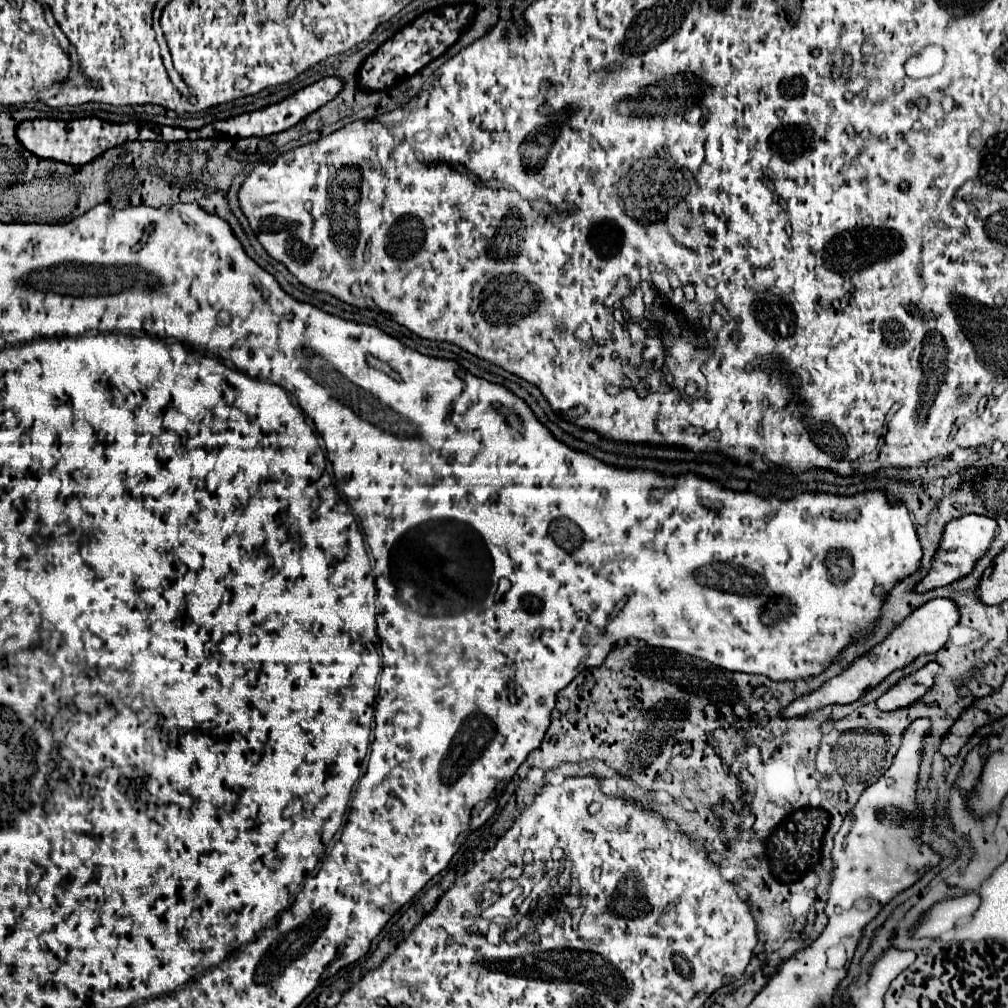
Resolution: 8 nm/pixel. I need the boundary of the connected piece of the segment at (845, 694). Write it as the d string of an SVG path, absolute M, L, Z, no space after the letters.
M934 598L934 600L926 602L924 606L914 610L882 644L878 644L872 652L868 652L858 662L854 662L852 668L848 668L840 676L828 680L822 688L794 700L784 714L786 716L802 716L802 714L816 712L816 710L830 706L830 704L852 704L852 702L856 702L858 698L864 696L864 692L868 692L868 690L876 688L880 682L884 682L886 676L890 676L894 670L906 668L908 664L912 664L922 654L938 652L946 644L950 628L954 628L958 624L958 620L960 620L960 612L958 612L958 606L956 606L954 600Z

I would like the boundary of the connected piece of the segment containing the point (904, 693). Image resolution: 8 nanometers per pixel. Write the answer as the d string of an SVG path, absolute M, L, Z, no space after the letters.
M928 662L922 670L900 680L882 698L878 698L878 702L876 702L878 708L884 712L890 712L890 710L906 708L906 706L918 702L934 686L934 678L936 678L938 670L940 670L938 662Z

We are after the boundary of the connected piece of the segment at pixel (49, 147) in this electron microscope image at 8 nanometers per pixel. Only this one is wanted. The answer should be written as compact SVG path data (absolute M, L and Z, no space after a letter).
M80 118L80 120L26 120L18 126L18 140L22 146L38 158L50 158L64 164L82 166L92 162L106 150L132 140L132 122L112 124L100 118Z

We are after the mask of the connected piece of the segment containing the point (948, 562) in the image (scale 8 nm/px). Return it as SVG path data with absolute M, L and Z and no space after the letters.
M966 514L966 516L958 518L958 520L952 520L944 528L942 544L940 544L940 550L936 552L936 558L932 562L930 574L916 586L916 590L918 592L928 592L928 590L934 590L934 588L952 584L952 582L968 576L974 570L976 562L990 550L992 540L996 536L996 530L998 530L996 520L986 518L986 516L980 516L980 514Z

